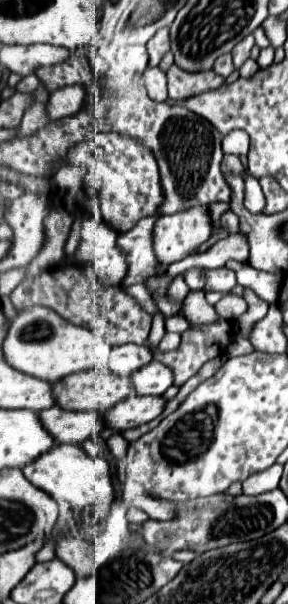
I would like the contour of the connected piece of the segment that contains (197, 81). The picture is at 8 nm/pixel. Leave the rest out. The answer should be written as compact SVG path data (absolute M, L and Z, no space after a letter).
M173 64L165 74L167 74L167 84L169 84L169 98L177 98L177 100L201 94L205 90L219 88L225 82L225 78L215 74L213 70L185 72L185 70L177 68L177 64Z

